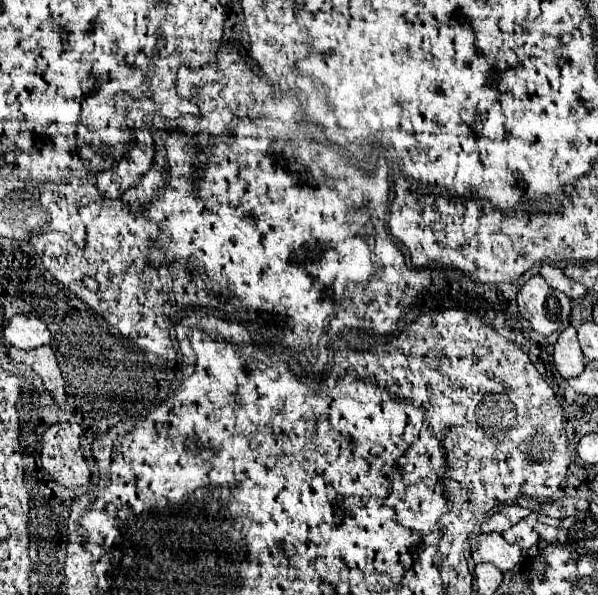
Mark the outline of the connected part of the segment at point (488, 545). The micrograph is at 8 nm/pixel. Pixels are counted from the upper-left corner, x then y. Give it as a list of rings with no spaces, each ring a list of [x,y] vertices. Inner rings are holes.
[[[497,532],[479,534],[477,538],[473,538],[471,552],[473,552],[475,564],[489,562],[489,564],[497,566],[503,572],[515,568],[523,558],[521,548],[515,546],[515,544],[505,542],[505,538],[501,534],[497,534]]]

